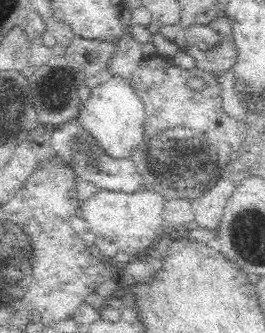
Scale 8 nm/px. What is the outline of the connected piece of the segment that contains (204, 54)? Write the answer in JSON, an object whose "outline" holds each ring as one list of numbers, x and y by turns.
{"outline":[[232,40,222,41,219,45,210,47,206,51,189,46,186,52,193,56,197,69,212,73,216,81,225,75,237,61,237,52]]}

